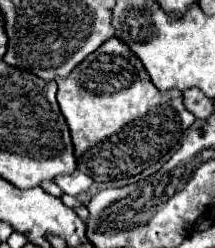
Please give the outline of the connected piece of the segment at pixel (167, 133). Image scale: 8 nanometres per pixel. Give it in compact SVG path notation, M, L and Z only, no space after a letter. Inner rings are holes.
M112 37L100 45L68 79L56 79L58 105L68 123L76 165L94 181L134 177L170 153L194 123L194 115L184 107L182 91L158 91L152 87L144 65L132 51ZM94 89L120 89L98 93Z

